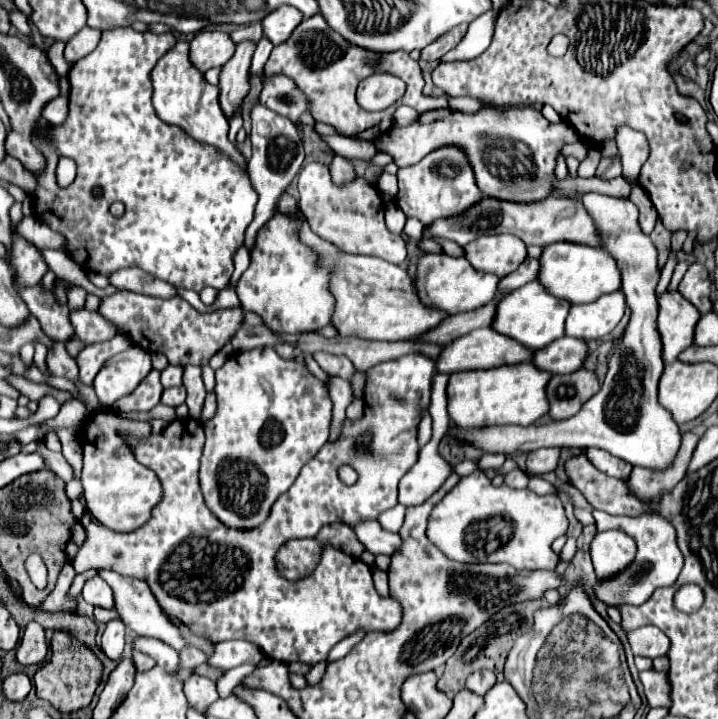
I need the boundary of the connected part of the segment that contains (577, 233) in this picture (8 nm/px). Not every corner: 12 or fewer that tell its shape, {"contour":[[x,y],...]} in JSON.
{"contour":[[484,197],[438,219],[424,239],[466,245],[512,233],[526,245],[600,237],[584,205],[548,197],[528,205]]}

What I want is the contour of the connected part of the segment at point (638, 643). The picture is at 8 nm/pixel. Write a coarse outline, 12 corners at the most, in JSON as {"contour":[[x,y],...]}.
{"contour":[[658,627],[628,633],[634,655],[664,657],[670,639]]}

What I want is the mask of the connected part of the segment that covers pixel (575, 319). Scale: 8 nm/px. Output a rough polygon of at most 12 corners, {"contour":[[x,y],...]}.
{"contour":[[622,291],[572,305],[566,335],[602,339],[624,315]]}

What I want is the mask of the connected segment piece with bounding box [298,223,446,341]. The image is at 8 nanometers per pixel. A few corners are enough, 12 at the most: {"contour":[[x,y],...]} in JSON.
{"contour":[[298,237],[330,267],[338,335],[402,341],[446,317],[402,267]]}

